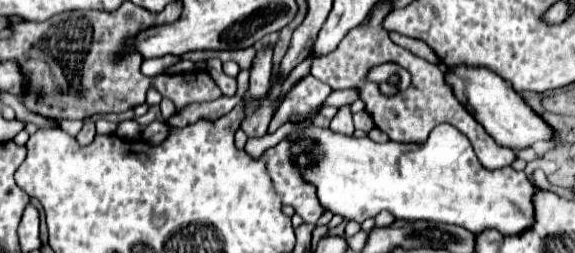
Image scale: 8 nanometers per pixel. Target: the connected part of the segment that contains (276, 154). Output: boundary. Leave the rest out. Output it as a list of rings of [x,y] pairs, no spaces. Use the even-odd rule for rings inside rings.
[[[282,140],[274,148],[268,148],[264,152],[264,164],[272,178],[274,192],[282,204],[292,206],[296,214],[304,218],[304,222],[316,224],[326,210],[316,198],[316,190],[312,190],[312,186],[300,178],[300,170],[292,166],[292,152],[288,150],[288,142]]]

